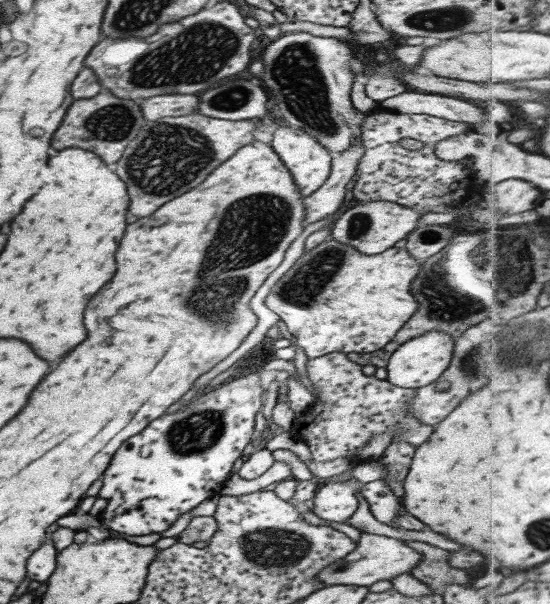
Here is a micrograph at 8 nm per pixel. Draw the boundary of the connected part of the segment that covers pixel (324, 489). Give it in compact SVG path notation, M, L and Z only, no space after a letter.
M353 478L345 482L323 481L315 491L309 509L320 519L343 522L357 508L354 492L359 486Z

